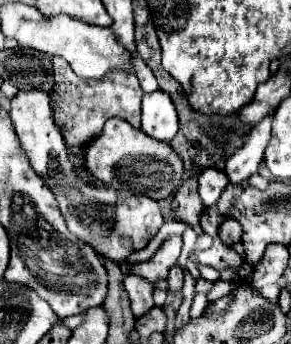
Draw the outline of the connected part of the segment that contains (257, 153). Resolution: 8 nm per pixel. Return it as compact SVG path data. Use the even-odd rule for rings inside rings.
M272 115L264 117L248 135L246 143L242 149L238 149L224 167L224 173L228 175L230 183L242 183L250 175L254 175L260 167L260 161L264 157L264 149L270 141L270 125L272 125Z

